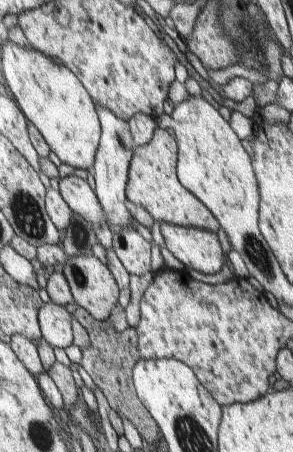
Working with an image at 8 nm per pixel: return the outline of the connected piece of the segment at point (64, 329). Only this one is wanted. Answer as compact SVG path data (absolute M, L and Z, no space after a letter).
M53 301L45 304L40 311L42 337L53 347L67 349L75 344L74 317L64 306Z

